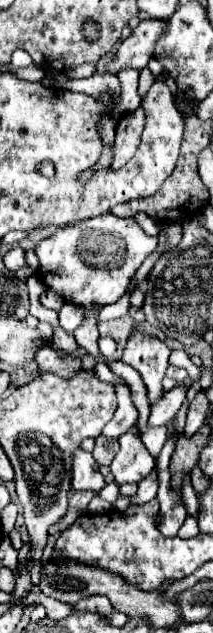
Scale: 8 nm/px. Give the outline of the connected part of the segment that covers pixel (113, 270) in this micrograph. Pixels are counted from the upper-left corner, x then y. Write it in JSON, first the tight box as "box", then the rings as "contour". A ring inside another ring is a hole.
{"box":[35,214,157,358],"contour":[[[101,214],[97,218],[71,224],[71,228],[59,230],[55,236],[41,240],[35,248],[35,254],[41,264],[41,280],[53,290],[61,292],[65,302],[81,304],[87,308],[85,322],[73,332],[77,342],[95,358],[101,356],[99,350],[99,332],[97,332],[97,314],[99,310],[89,310],[91,304],[113,304],[129,286],[133,274],[141,262],[157,246],[157,238],[147,236],[133,218],[117,218],[113,214]]]}

